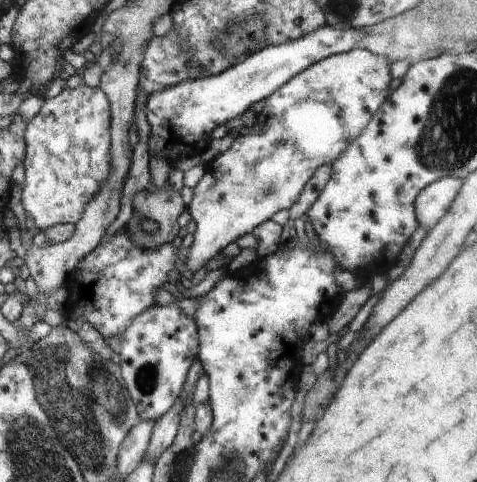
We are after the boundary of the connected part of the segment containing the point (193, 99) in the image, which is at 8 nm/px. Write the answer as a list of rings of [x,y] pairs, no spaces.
[[[327,22],[320,29],[294,41],[265,46],[257,52],[251,52],[241,62],[215,76],[189,79],[180,85],[163,89],[163,92],[152,94],[145,107],[147,122],[151,126],[149,155],[161,153],[159,141],[169,139],[171,135],[195,137],[199,145],[203,145],[203,135],[209,135],[219,124],[241,116],[253,103],[270,97],[279,87],[316,62],[331,55],[351,51],[359,39],[363,39],[362,28],[349,29]]]

